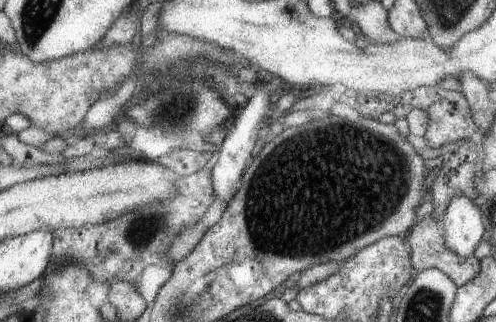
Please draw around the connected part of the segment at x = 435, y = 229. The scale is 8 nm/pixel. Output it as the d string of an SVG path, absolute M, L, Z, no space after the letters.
M430 215L424 216L407 232L409 253L413 267L417 271L437 268L445 272L449 279L459 287L468 282L480 269L480 260L474 256L454 255L444 243L444 235L439 222Z

